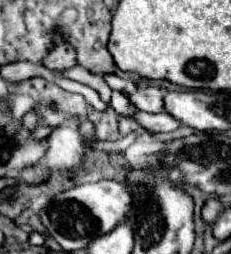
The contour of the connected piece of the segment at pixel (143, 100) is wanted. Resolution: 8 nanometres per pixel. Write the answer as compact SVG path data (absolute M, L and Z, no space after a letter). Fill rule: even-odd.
M137 86L135 90L125 90L123 92L129 102L137 110L145 112L163 112L163 90L155 86Z

